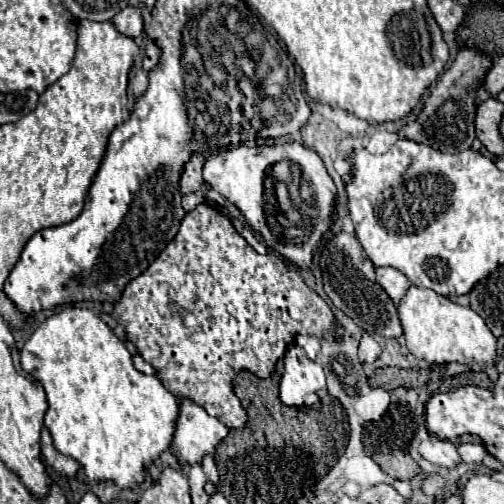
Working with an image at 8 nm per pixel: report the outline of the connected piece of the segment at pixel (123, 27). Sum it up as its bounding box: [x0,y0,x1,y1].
[113,7,143,37]

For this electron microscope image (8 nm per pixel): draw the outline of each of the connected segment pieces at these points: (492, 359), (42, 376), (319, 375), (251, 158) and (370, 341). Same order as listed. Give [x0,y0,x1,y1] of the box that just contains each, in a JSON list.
[[399,287,497,365],[19,307,179,487],[279,345,325,407],[203,141,335,267],[359,335,381,363]]

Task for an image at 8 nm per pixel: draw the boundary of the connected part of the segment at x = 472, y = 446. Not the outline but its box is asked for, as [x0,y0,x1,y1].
[457,443,487,463]

